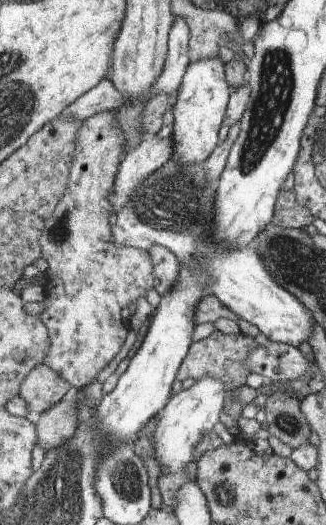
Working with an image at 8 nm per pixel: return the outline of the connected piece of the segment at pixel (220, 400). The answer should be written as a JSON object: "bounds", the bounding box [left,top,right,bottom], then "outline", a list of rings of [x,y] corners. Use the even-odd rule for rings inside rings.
{"bounds":[154,377,226,474],"outline":[[[204,377],[190,388],[172,396],[158,418],[154,446],[156,460],[167,474],[183,472],[186,466],[197,462],[208,452],[213,441],[213,427],[224,412],[226,385],[223,380]]]}

